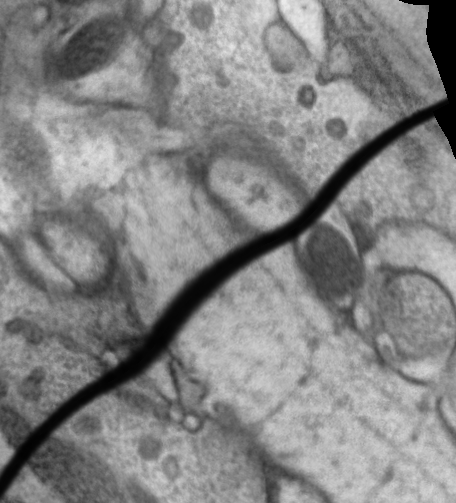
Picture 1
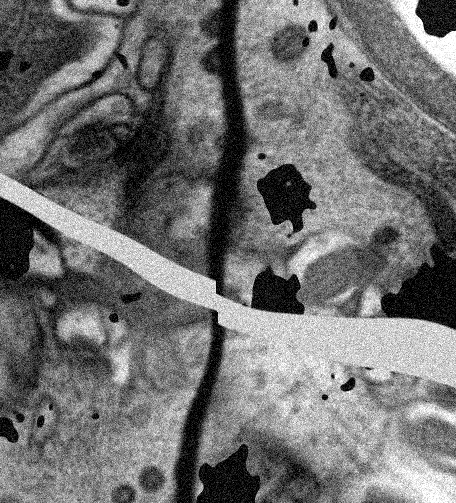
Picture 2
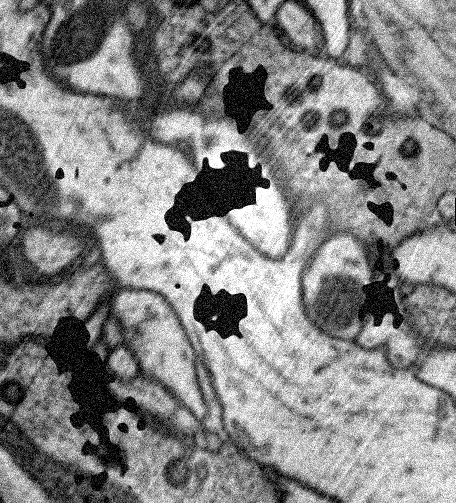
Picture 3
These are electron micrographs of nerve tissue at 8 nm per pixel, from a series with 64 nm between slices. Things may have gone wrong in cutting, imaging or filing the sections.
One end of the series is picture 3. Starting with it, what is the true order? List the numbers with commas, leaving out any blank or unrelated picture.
3, 1, 2

